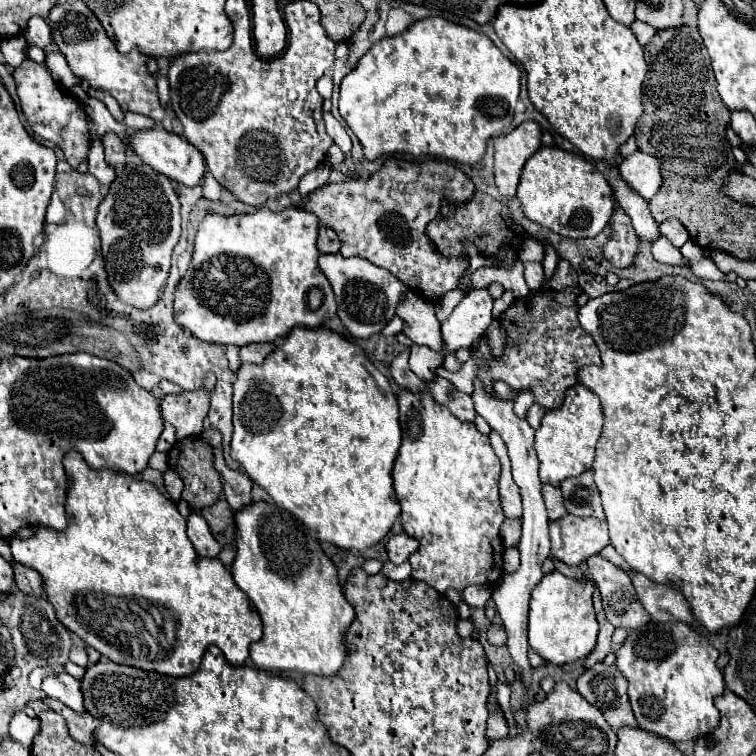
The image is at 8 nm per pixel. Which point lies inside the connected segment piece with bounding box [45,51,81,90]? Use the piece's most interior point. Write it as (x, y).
(55, 61)

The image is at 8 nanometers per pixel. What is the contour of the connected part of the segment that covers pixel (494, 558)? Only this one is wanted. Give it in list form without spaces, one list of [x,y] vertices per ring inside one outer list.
[[[401,389],[397,393],[397,403],[403,439],[391,477],[401,505],[403,531],[419,541],[419,549],[409,557],[413,579],[433,585],[439,593],[445,593],[447,589],[463,591],[467,585],[495,585],[503,575],[503,545],[499,527],[505,515],[499,499],[501,463],[489,443],[489,437],[481,435],[473,423],[457,419],[445,405],[425,393],[425,389],[419,393]]]

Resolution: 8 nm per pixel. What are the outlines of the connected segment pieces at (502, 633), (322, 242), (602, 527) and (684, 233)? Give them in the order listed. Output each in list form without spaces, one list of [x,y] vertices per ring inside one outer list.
[[[493,623],[493,625],[489,627],[489,631],[487,631],[487,639],[489,639],[489,643],[493,643],[493,645],[505,645],[505,643],[507,643],[507,631],[505,631],[505,627]]]
[[[319,225],[319,237],[317,237],[317,249],[321,253],[337,253],[339,251],[339,237],[331,227]]]
[[[565,515],[549,523],[549,535],[551,553],[567,565],[581,565],[591,555],[609,545],[607,523],[595,517],[583,519]]]
[[[675,218],[663,221],[663,223],[659,225],[659,229],[661,229],[661,233],[677,248],[681,248],[690,239],[688,231],[683,224]]]

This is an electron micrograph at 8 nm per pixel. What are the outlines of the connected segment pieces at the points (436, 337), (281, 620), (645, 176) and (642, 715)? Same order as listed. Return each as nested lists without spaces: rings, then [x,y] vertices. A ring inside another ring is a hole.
[[[403,293],[395,315],[403,319],[403,333],[415,345],[441,349],[441,329],[433,303],[421,299],[417,293]]]
[[[253,501],[251,505],[235,511],[235,545],[237,555],[231,565],[231,575],[239,589],[253,601],[263,619],[263,637],[249,645],[253,663],[265,671],[295,669],[299,673],[325,677],[337,673],[345,661],[345,629],[349,629],[355,611],[339,587],[335,565],[321,551],[309,527],[275,503]]]
[[[635,151],[617,165],[619,177],[645,201],[649,201],[661,187],[661,173],[653,155]]]
[[[649,621],[643,629],[629,631],[623,645],[615,649],[615,655],[615,667],[627,679],[627,695],[641,729],[669,741],[687,741],[697,739],[701,733],[711,733],[717,727],[719,711],[713,705],[713,699],[725,691],[725,683],[721,669],[715,665],[719,651],[701,631],[691,629],[687,623]]]

